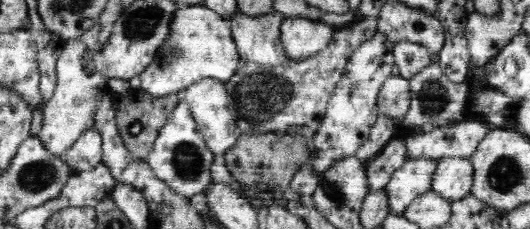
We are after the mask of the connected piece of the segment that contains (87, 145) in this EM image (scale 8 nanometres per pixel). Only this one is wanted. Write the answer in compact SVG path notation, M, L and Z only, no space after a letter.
M97 129L81 132L63 156L63 163L76 173L94 168L101 163L101 142Z

